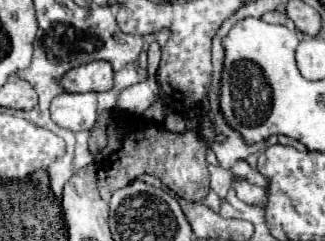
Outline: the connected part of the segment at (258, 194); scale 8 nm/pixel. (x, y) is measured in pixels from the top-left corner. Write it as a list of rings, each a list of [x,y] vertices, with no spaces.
[[[233,182],[233,188],[237,192],[237,198],[243,200],[249,206],[265,208],[267,206],[267,190],[249,182]]]

